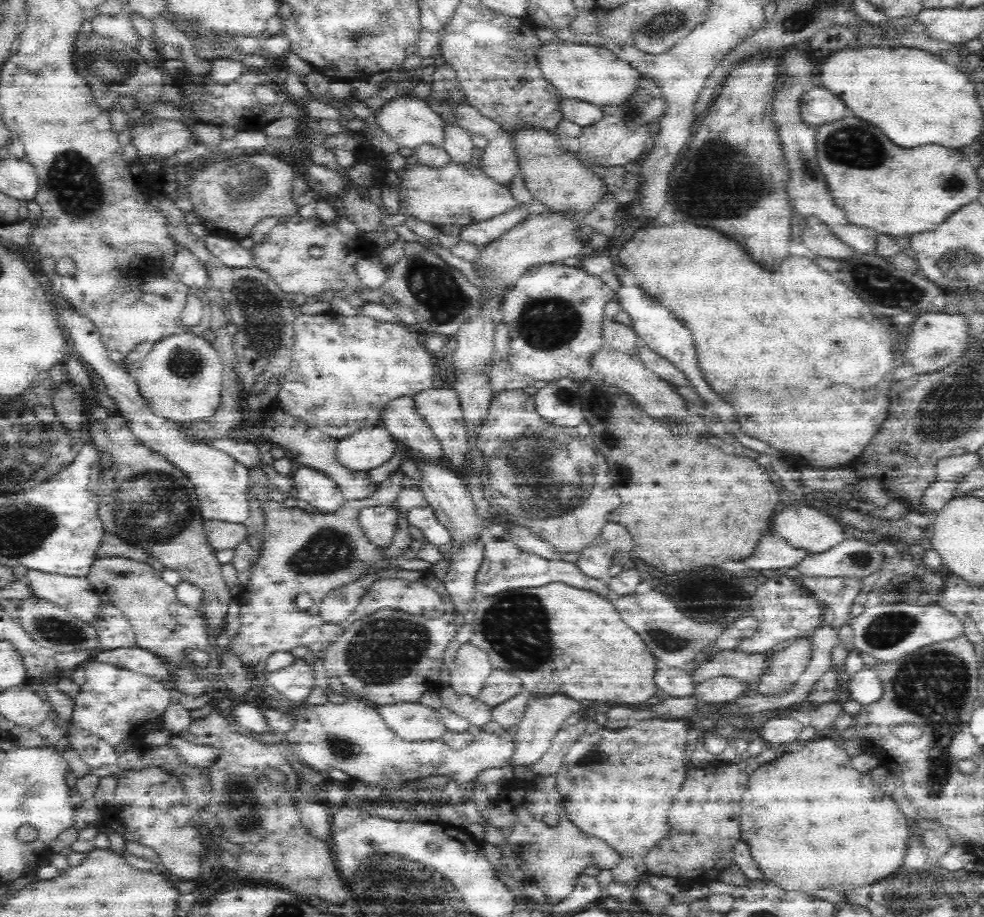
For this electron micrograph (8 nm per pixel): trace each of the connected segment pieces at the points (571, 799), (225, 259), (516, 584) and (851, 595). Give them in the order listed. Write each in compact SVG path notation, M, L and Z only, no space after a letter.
M650 719L632 722L634 726L624 730L598 730L584 732L570 745L560 770L555 774L556 791L565 813L582 832L604 840L624 858L636 858L645 854L667 833L666 820L670 804L682 788L686 765L684 752L687 744L688 722L680 719Z
M208 235L205 238L205 248L224 266L230 268L252 267L250 252L228 237Z
M507 537L495 539L486 544L482 562L475 580L475 591L478 597L494 596L500 592L518 588L534 588L548 584L550 581L562 581L564 584L576 585L577 588L594 590L605 597L608 594L604 580L584 576L575 563L563 561L558 557L545 559L529 552L522 552L522 549Z
M791 567L784 571L790 578L798 577L802 584L806 585L812 596L816 598L821 608L828 607L834 611L832 625L836 628L849 625L852 621L851 607L865 581L854 576L834 577L834 578L806 578L797 576Z

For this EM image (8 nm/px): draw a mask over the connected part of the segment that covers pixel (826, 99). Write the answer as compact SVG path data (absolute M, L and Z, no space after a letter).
M814 85L799 96L798 113L804 123L816 128L846 116L846 106L826 88Z

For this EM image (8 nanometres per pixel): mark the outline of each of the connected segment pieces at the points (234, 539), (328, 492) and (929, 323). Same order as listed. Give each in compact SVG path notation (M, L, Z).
M204 521L203 529L208 546L214 553L227 548L235 548L248 538L248 527L244 523Z
M299 467L290 474L293 478L293 497L304 500L323 514L336 512L345 501L339 488L324 473Z
M948 307L942 311L919 314L911 325L910 334L906 338L907 348L901 354L903 364L910 364L915 375L928 374L950 364L962 354L965 347L965 328L958 309Z

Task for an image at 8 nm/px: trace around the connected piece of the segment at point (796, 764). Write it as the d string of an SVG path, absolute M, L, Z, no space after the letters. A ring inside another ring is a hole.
M836 736L817 737L808 743L800 745L795 750L780 754L776 760L759 766L750 776L746 790L741 798L740 804L740 835L746 839L754 859L758 861L760 869L764 871L765 881L774 882L782 889L802 890L804 892L812 892L816 888L858 888L858 886L872 885L874 880L878 878L886 878L888 874L892 874L903 861L906 845L908 842L906 817L898 806L894 806L890 800L886 800L880 792L874 792L874 786L870 782L870 778L866 774L860 774L858 770L852 768L851 759L845 755L842 750L841 740Z

